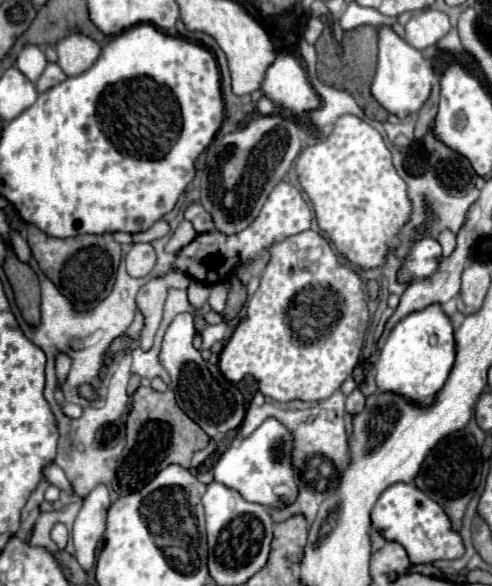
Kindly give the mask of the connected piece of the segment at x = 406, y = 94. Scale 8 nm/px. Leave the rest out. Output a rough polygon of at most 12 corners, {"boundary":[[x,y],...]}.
{"boundary":[[379,29],[373,97],[395,117],[431,95],[431,63]]}

